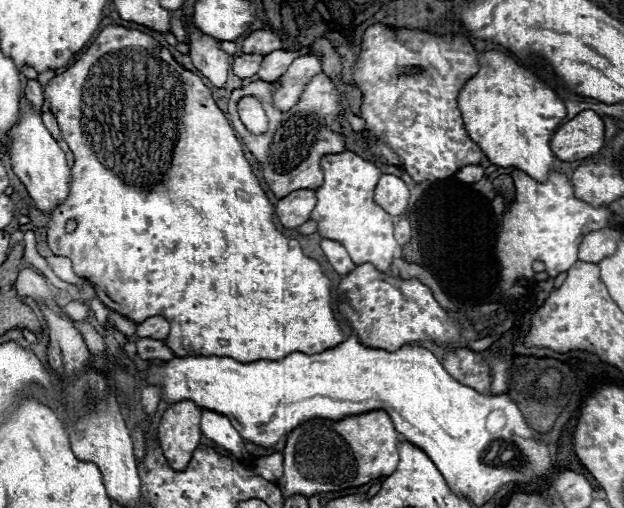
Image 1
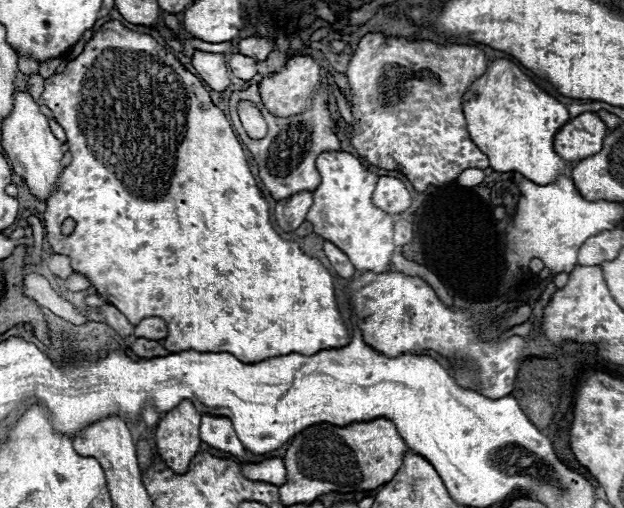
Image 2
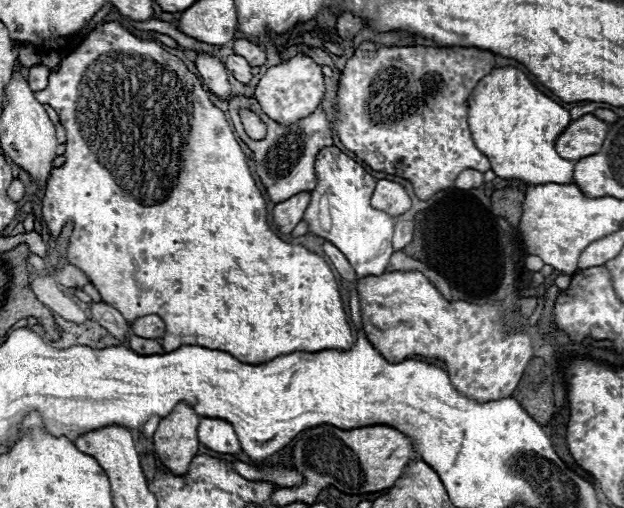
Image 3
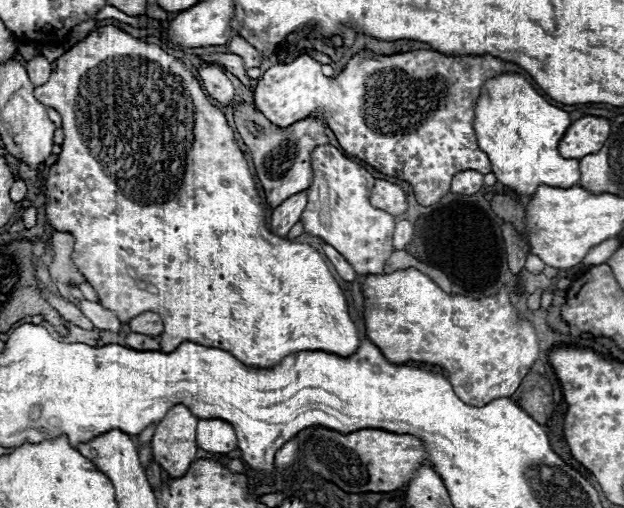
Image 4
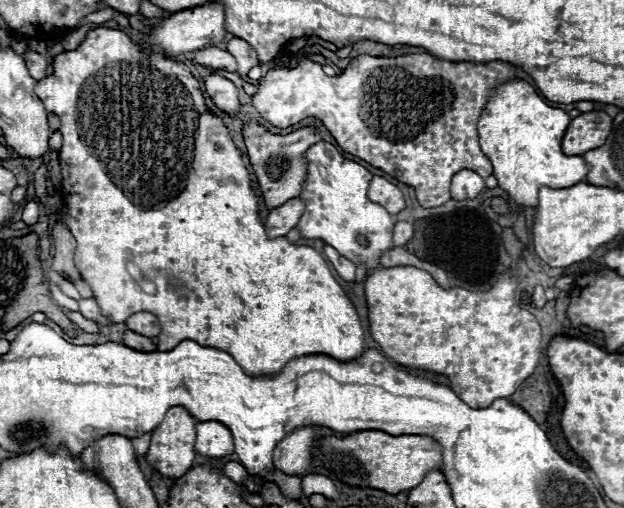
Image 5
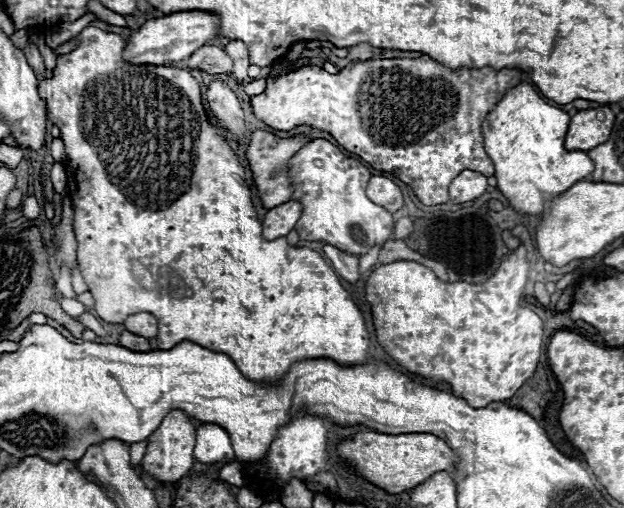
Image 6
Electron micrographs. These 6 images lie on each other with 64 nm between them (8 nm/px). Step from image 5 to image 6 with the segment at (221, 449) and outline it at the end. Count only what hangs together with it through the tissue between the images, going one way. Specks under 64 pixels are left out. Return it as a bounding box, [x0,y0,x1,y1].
[194,424,234,462]

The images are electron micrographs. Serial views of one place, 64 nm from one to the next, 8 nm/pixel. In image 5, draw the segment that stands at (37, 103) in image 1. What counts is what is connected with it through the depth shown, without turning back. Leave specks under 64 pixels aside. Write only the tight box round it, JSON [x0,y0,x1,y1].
[24,52,48,80]

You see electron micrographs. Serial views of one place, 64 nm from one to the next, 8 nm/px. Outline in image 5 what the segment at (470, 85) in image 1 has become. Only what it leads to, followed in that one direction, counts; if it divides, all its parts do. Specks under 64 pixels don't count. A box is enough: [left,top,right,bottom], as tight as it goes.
[478,80,588,208]

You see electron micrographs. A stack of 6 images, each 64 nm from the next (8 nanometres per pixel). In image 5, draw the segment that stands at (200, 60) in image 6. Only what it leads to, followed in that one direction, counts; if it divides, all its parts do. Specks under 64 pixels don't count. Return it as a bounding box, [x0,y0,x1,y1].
[194,48,236,72]

